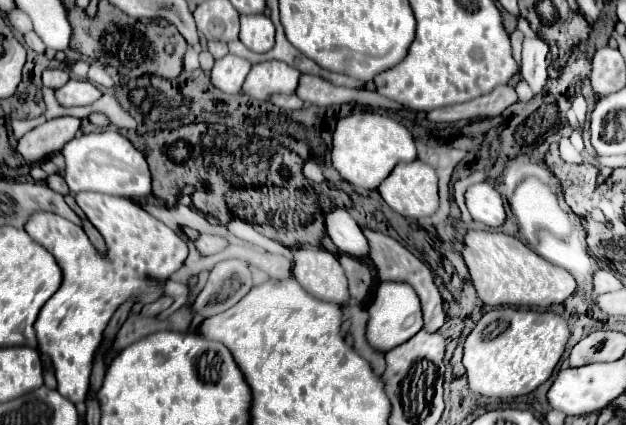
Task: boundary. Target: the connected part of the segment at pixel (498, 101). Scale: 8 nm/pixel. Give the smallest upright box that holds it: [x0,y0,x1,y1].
[428,86,516,122]

